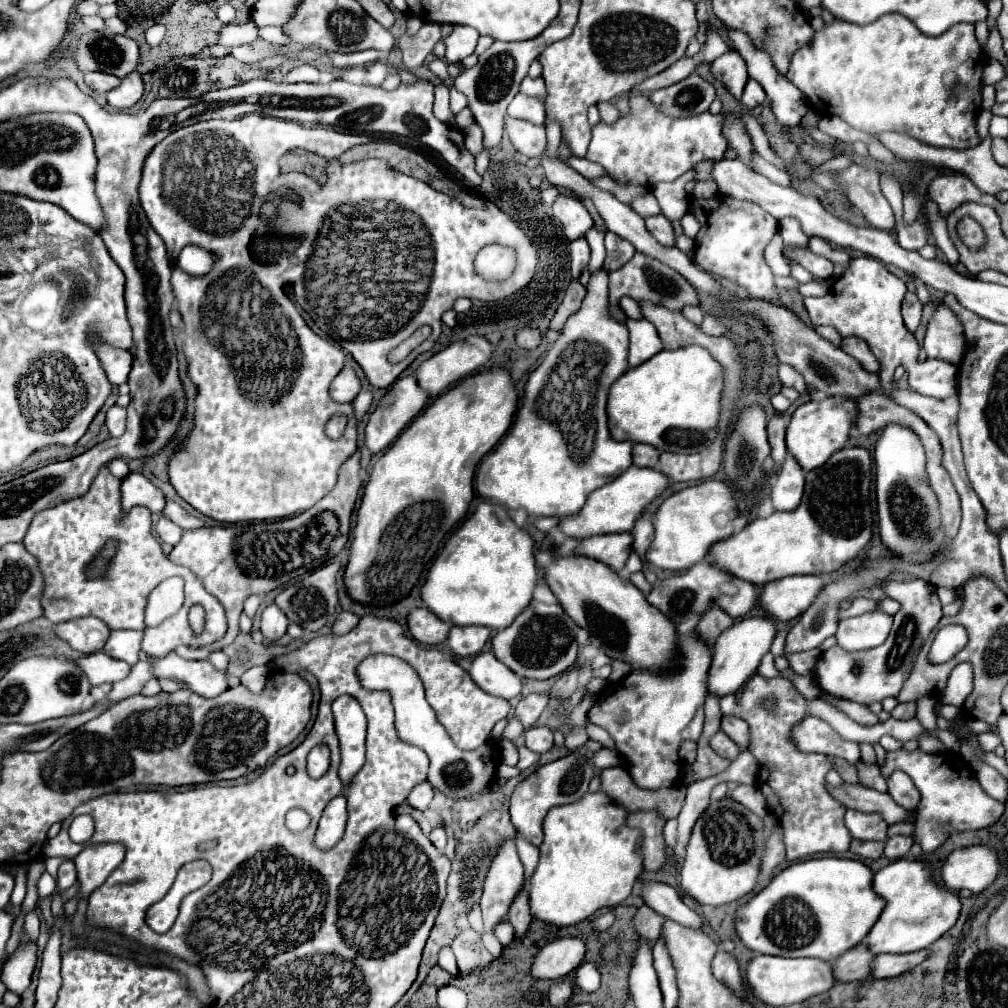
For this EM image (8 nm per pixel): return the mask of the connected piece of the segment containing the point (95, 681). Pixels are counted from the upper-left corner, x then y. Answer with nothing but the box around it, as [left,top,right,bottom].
[78,652,132,686]

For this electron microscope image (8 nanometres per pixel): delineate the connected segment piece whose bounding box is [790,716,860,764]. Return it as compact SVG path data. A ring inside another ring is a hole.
M806 716L792 728L792 742L800 752L820 752L828 756L840 756L850 764L860 760L860 748L856 742L842 740L828 722L816 716Z

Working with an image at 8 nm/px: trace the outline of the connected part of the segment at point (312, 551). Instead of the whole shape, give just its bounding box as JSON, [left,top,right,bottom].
[170,450,360,660]

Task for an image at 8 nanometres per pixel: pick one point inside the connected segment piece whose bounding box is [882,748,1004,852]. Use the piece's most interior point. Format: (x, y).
(951, 800)

